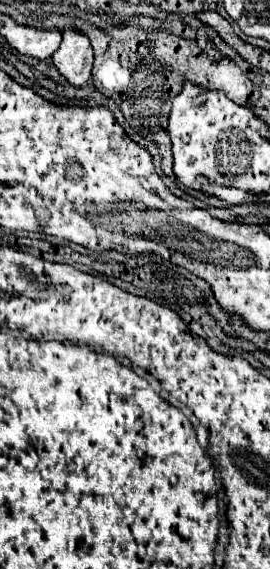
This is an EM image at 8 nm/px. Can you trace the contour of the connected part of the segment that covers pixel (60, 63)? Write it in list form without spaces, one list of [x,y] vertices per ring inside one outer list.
[[[70,28],[64,30],[62,44],[54,52],[52,62],[58,72],[68,80],[68,84],[72,84],[74,88],[86,86],[92,78],[92,60],[94,52],[88,36]]]

